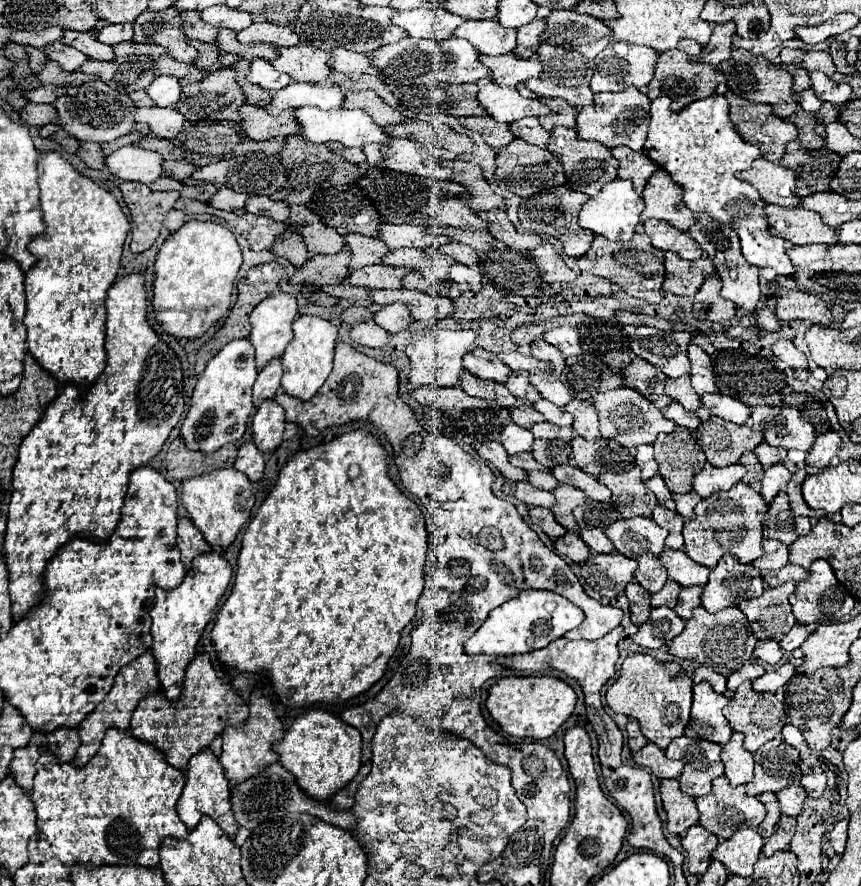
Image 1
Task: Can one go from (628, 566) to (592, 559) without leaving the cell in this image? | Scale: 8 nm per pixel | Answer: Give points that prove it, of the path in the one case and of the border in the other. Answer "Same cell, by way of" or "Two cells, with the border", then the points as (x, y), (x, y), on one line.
Same cell, by way of (611, 560)

